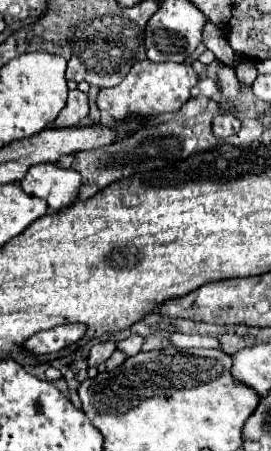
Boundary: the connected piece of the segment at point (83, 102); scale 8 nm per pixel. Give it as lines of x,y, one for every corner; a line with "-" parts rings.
75,89
75,91
69,91
69,99
67,99
67,105
63,107
61,115
57,115
57,119
53,121
53,127
59,129
59,127
75,127
79,123
83,123
83,119
87,119
87,113
89,113
89,99
83,91

